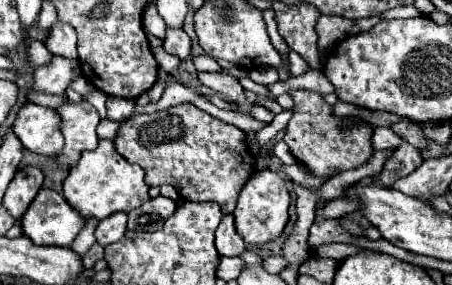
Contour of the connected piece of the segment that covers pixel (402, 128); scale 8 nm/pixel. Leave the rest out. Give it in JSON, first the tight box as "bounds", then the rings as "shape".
{"bounds":[392,121,426,147],"shape":[[[404,121],[402,123],[394,123],[392,131],[396,135],[400,135],[402,139],[406,139],[408,143],[412,143],[414,147],[424,147],[426,145],[426,137],[424,137],[422,129],[416,127],[416,125],[412,125],[412,123],[404,123]]]}

